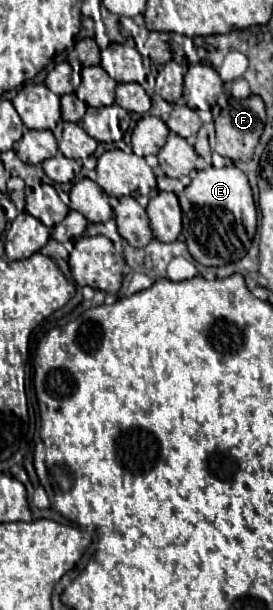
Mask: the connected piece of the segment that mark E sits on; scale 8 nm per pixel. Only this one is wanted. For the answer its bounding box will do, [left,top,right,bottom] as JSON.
[180,164,256,266]

